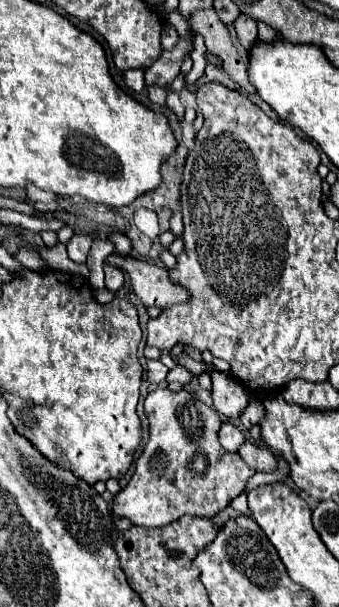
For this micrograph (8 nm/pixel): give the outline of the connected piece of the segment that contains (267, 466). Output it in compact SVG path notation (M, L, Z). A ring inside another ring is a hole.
M246 442L242 446L242 450L238 452L244 462L254 468L256 472L274 472L278 468L278 462L276 462L276 456L268 450L268 448L262 448L262 446L254 446L250 442Z

